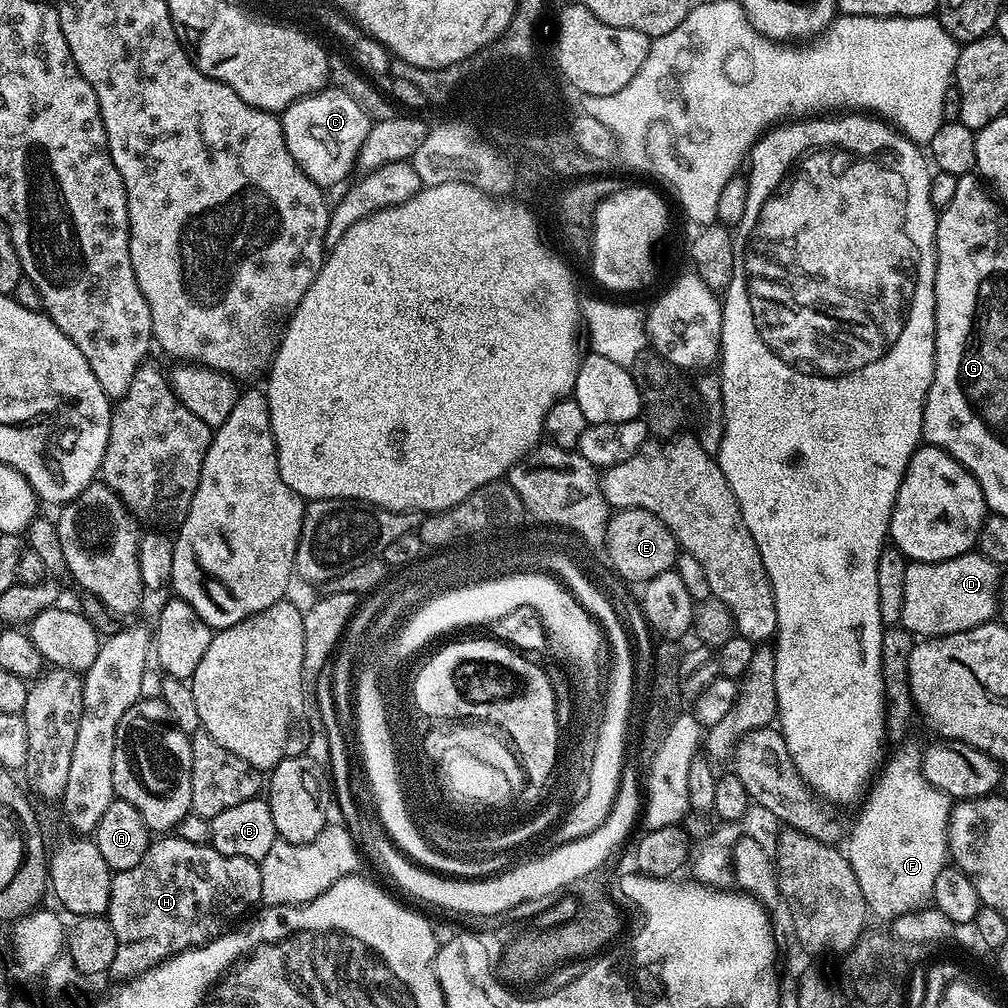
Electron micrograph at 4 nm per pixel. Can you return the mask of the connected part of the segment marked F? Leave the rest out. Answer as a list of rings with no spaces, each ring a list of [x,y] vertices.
[[[907,737],[903,739],[902,743],[892,755],[892,753],[887,757],[877,780],[873,783],[873,786],[869,789],[865,800],[863,801],[863,808],[856,820],[856,824],[853,826],[850,836],[846,838],[846,844],[848,840],[848,848],[846,847],[846,855],[848,861],[851,864],[851,869],[854,870],[855,877],[858,878],[858,884],[862,889],[862,894],[864,901],[867,903],[869,911],[876,917],[884,918],[887,922],[892,922],[894,919],[901,915],[914,910],[919,910],[925,907],[931,896],[934,893],[934,886],[936,882],[936,876],[940,873],[943,867],[945,867],[947,859],[947,829],[949,814],[951,812],[951,799],[945,795],[944,792],[938,790],[929,779],[926,778],[924,772],[924,754],[923,754],[923,743],[919,743],[916,739]]]

